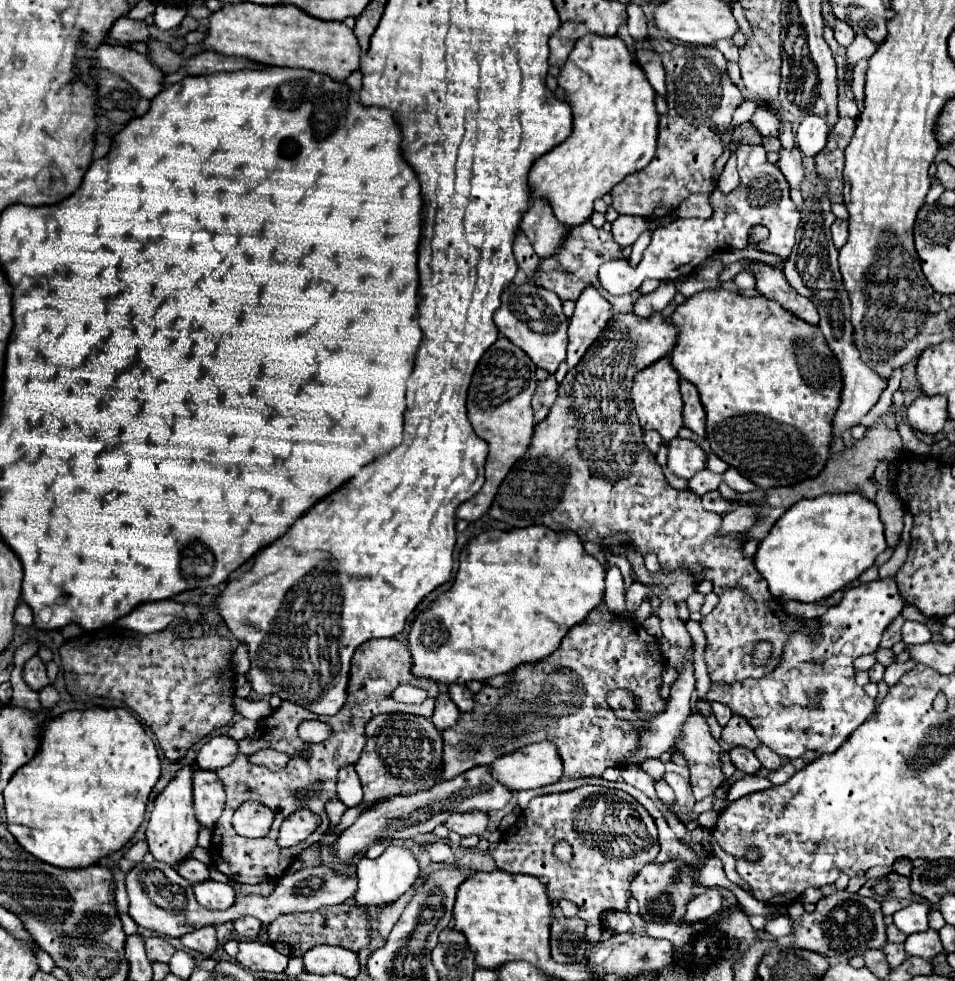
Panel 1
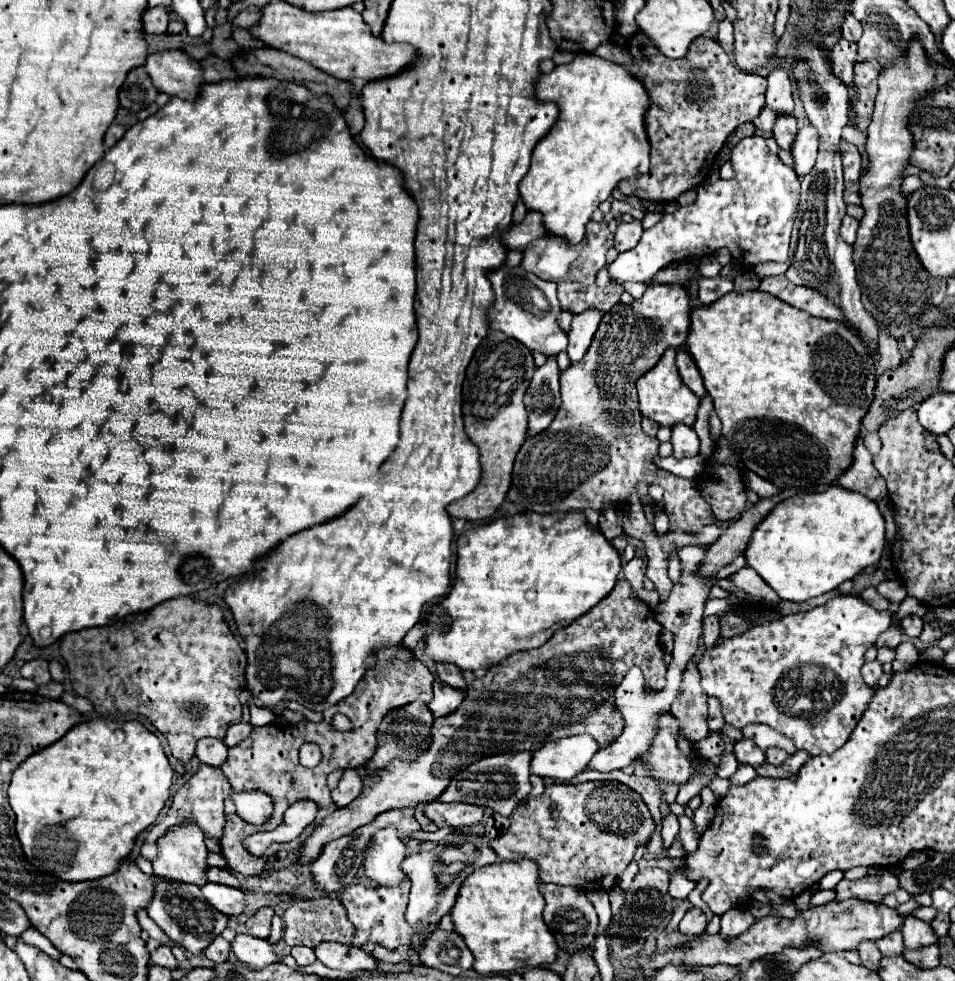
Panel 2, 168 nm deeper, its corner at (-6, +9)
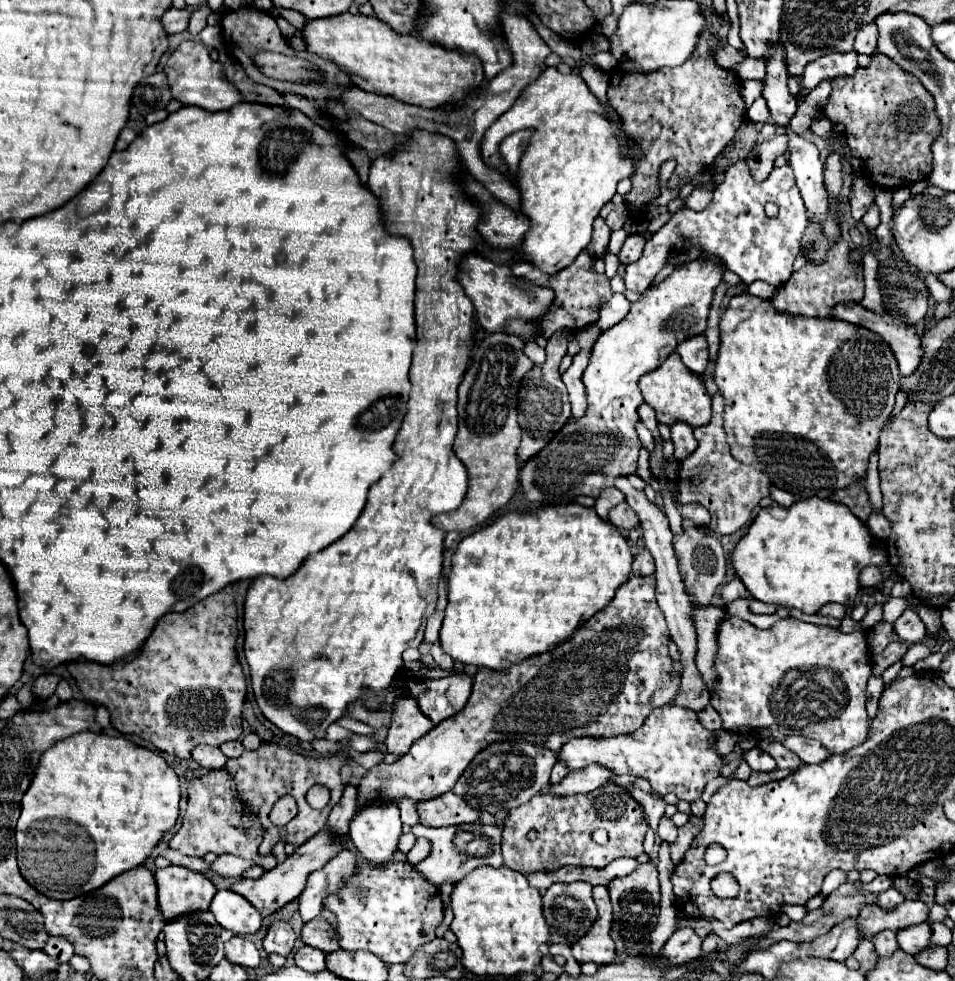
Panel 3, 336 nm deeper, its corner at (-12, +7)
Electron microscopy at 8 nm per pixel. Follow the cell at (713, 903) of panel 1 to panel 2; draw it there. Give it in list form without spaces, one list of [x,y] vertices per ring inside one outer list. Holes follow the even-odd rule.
[[[692,908],[684,914],[682,922],[680,922],[680,932],[684,936],[700,936],[706,930],[706,916],[704,912],[700,912],[698,908]]]

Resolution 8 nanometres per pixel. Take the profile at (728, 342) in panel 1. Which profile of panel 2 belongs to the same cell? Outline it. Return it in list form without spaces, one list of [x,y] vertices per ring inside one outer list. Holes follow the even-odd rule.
[[[760,290],[730,292],[710,306],[698,306],[692,310],[692,326],[690,326],[686,350],[692,354],[698,370],[704,378],[704,388],[708,390],[708,394],[714,400],[714,408],[722,420],[722,436],[730,442],[730,446],[734,446],[734,450],[740,456],[740,462],[746,470],[762,476],[764,480],[768,480],[780,488],[822,490],[822,488],[828,488],[830,484],[834,484],[836,478],[842,476],[852,466],[854,444],[860,436],[862,418],[866,416],[866,410],[870,408],[870,402],[874,400],[876,364],[874,364],[874,358],[870,356],[870,348],[852,330],[846,330],[846,326],[842,326],[842,322],[814,318],[794,306],[788,306],[780,298],[774,298]]]

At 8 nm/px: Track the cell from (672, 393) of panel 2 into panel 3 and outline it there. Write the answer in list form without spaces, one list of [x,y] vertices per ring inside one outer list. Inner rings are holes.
[[[676,352],[668,356],[668,360],[660,368],[656,368],[656,372],[640,378],[640,390],[644,394],[644,402],[656,410],[656,418],[662,424],[672,426],[676,422],[686,422],[696,428],[704,426],[710,420],[710,394],[706,392],[700,378],[682,364]]]

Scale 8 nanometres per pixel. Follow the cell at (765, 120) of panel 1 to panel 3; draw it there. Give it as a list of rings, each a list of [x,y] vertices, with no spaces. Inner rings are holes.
[[[704,30],[696,52],[682,66],[642,74],[634,68],[632,60],[624,60],[612,68],[608,102],[620,114],[628,136],[632,136],[644,152],[644,160],[640,160],[632,174],[632,190],[624,196],[634,210],[660,196],[660,166],[666,160],[672,158],[678,162],[666,186],[672,190],[684,176],[694,178],[704,172],[746,120],[748,106],[740,94],[740,78],[734,70],[716,64],[714,48],[718,46],[720,40],[710,30]],[[616,72],[620,80],[616,80]]]

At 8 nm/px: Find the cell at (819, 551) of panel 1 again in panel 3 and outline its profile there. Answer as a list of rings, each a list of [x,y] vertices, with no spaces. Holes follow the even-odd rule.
[[[814,496],[794,502],[790,508],[782,508],[778,504],[762,508],[748,534],[734,548],[732,562],[736,568],[736,576],[744,582],[752,598],[766,604],[798,608],[806,614],[816,614],[818,608],[826,602],[852,604],[860,588],[858,576],[862,568],[882,566],[886,562],[886,554],[880,546],[876,546],[876,538],[870,534],[866,522],[854,516],[846,504]]]

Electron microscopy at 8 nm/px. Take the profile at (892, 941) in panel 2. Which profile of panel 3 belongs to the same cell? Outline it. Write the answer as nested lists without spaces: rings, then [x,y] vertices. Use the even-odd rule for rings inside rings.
[[[884,930],[884,932],[880,932],[872,942],[874,942],[874,946],[876,946],[878,956],[892,956],[892,954],[898,950],[896,932],[892,932],[892,930]]]

